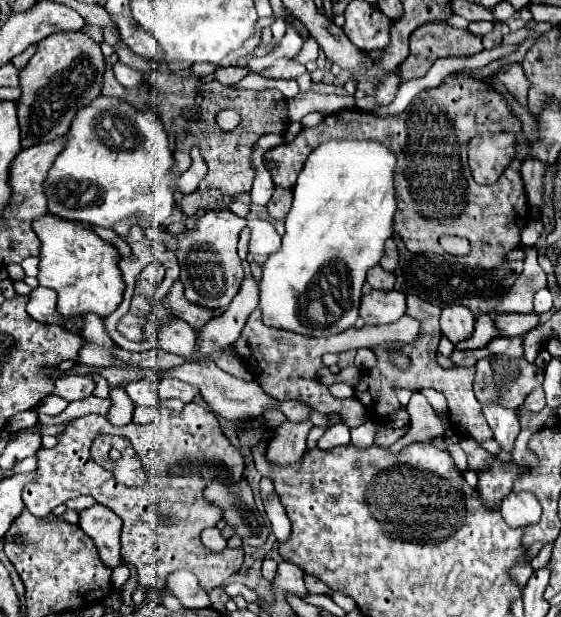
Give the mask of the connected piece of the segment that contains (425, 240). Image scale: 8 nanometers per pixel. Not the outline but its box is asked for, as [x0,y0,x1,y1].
[265,75,529,269]

